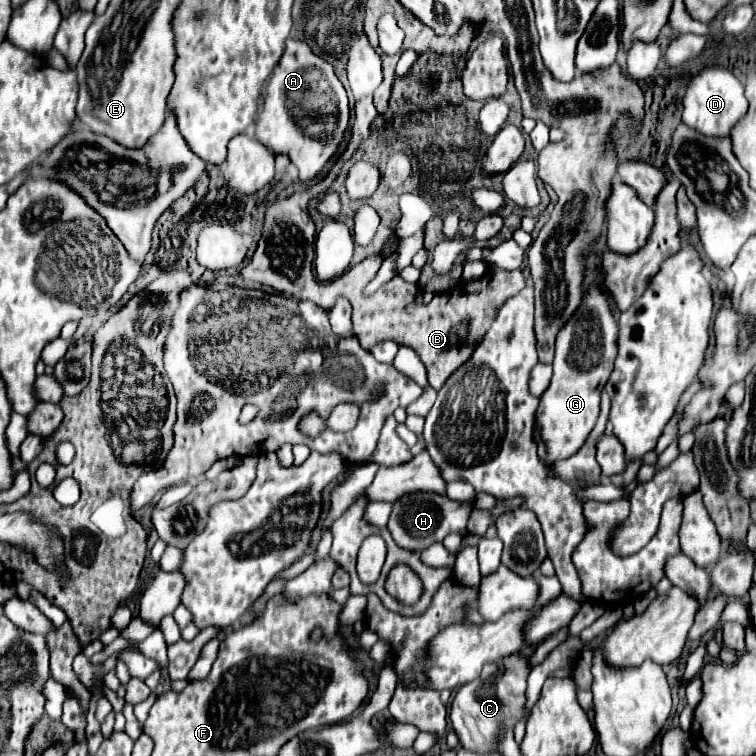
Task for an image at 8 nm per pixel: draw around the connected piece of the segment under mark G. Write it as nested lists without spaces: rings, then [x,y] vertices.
[[[592,286],[584,296],[580,310],[568,320],[556,338],[556,358],[554,358],[554,376],[548,390],[540,396],[538,408],[538,434],[546,446],[546,460],[566,460],[574,456],[586,442],[588,434],[596,426],[600,414],[600,388],[604,388],[608,374],[612,372],[612,362],[616,358],[616,318],[610,310],[610,298]]]

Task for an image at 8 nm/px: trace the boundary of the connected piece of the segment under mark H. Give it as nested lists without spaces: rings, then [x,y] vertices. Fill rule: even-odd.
[[[414,492],[414,494],[404,494],[400,500],[394,502],[392,506],[392,514],[388,520],[388,530],[394,538],[394,542],[406,550],[414,550],[420,552],[428,546],[432,546],[434,542],[442,542],[448,534],[452,532],[462,532],[466,528],[468,522],[468,514],[470,514],[470,506],[468,502],[456,502],[446,498],[444,494],[436,494],[436,492]]]

